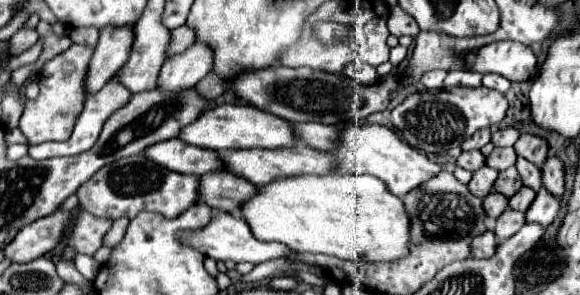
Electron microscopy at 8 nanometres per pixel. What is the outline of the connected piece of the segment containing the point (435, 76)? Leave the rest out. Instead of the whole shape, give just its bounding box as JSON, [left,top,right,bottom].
[422,69,446,89]

